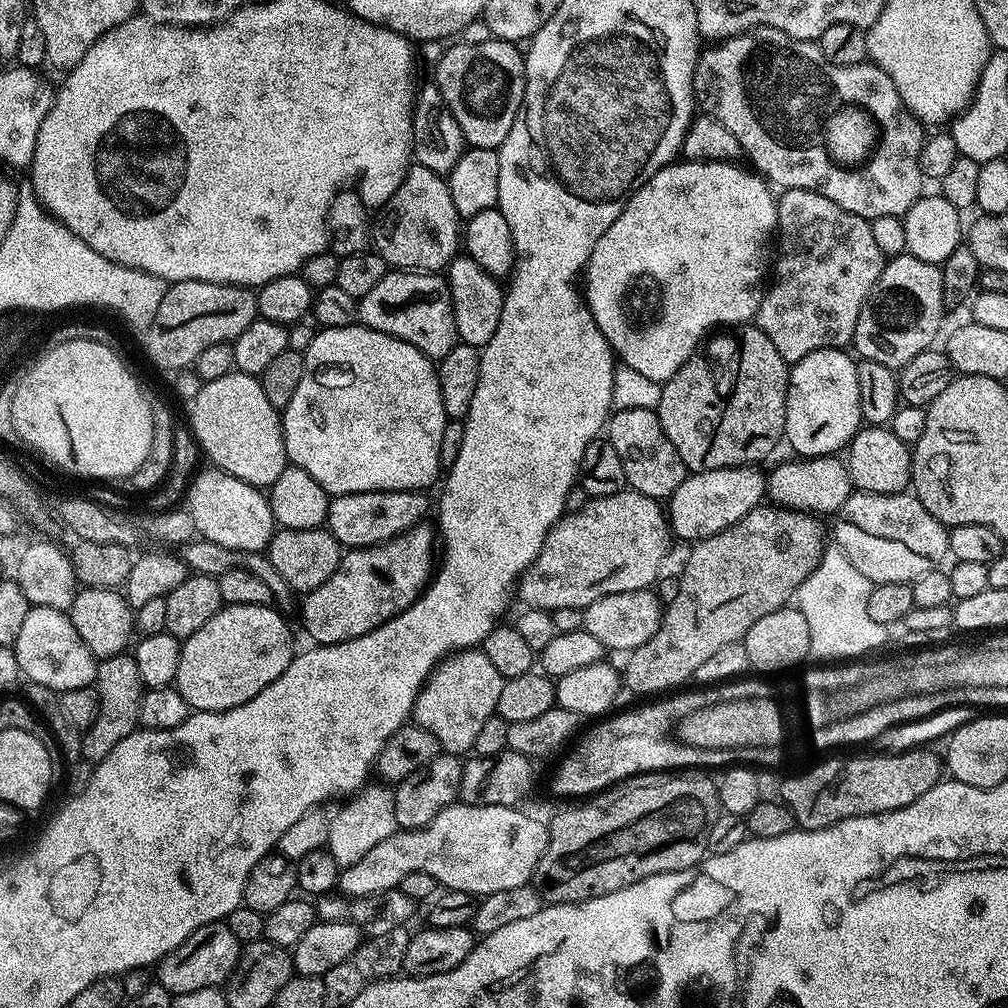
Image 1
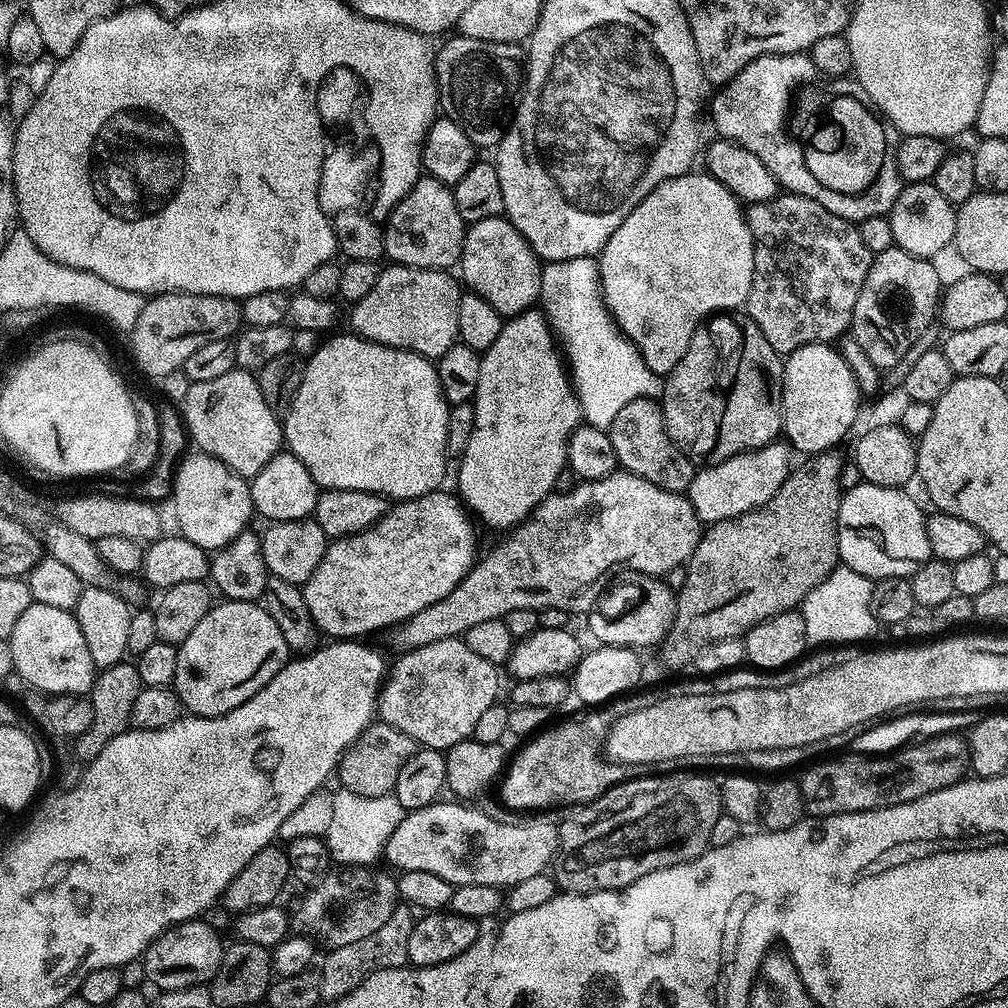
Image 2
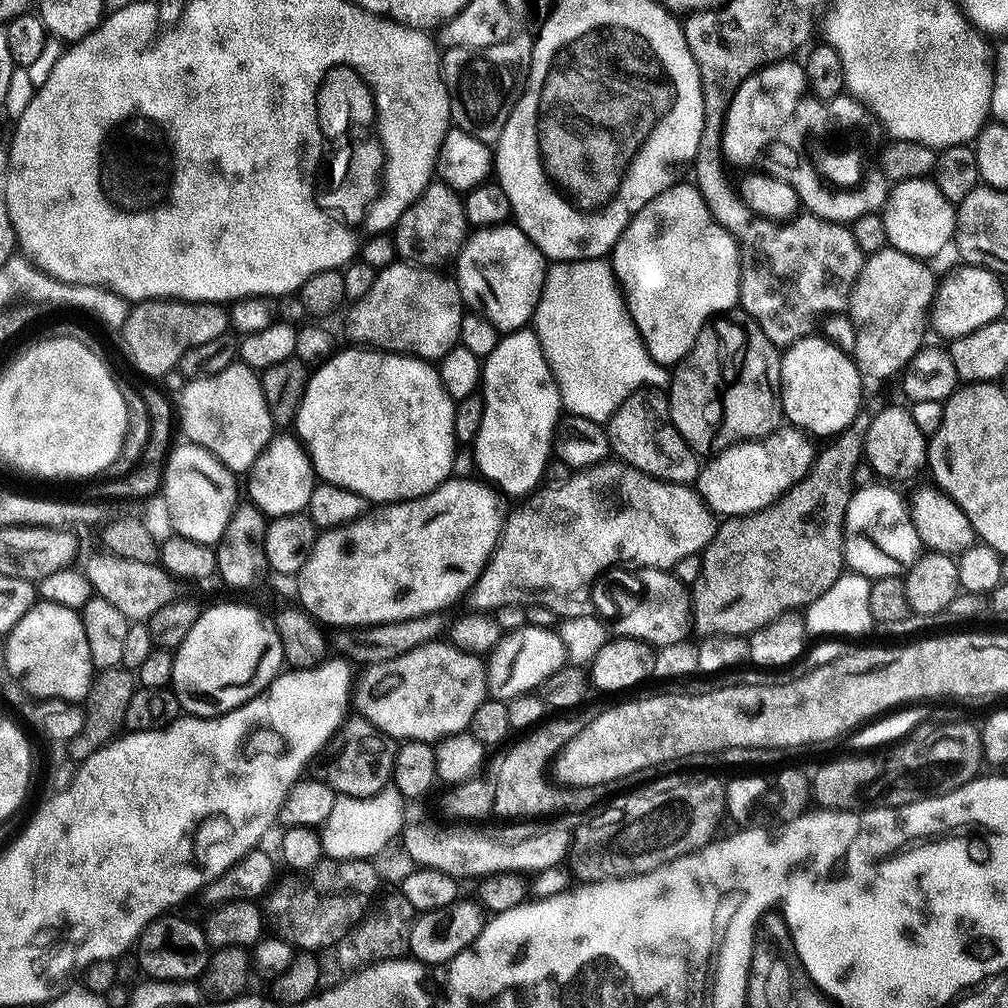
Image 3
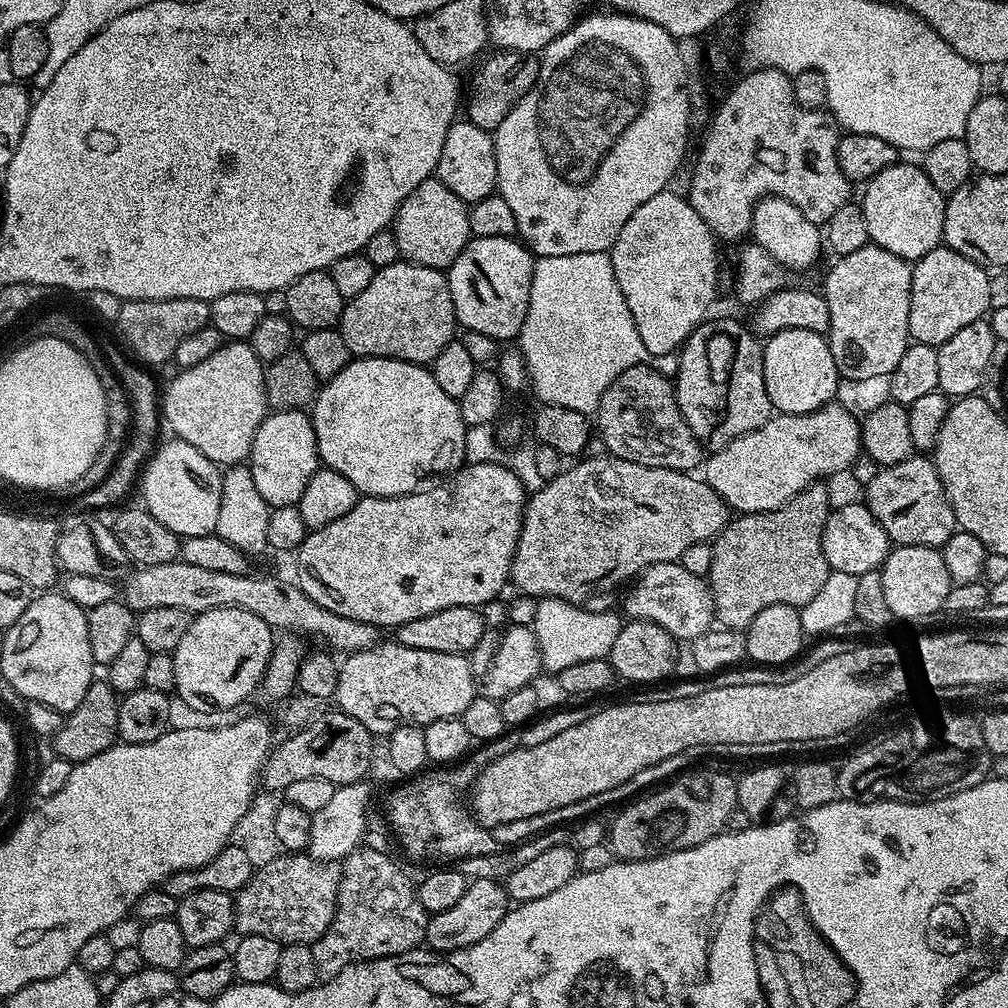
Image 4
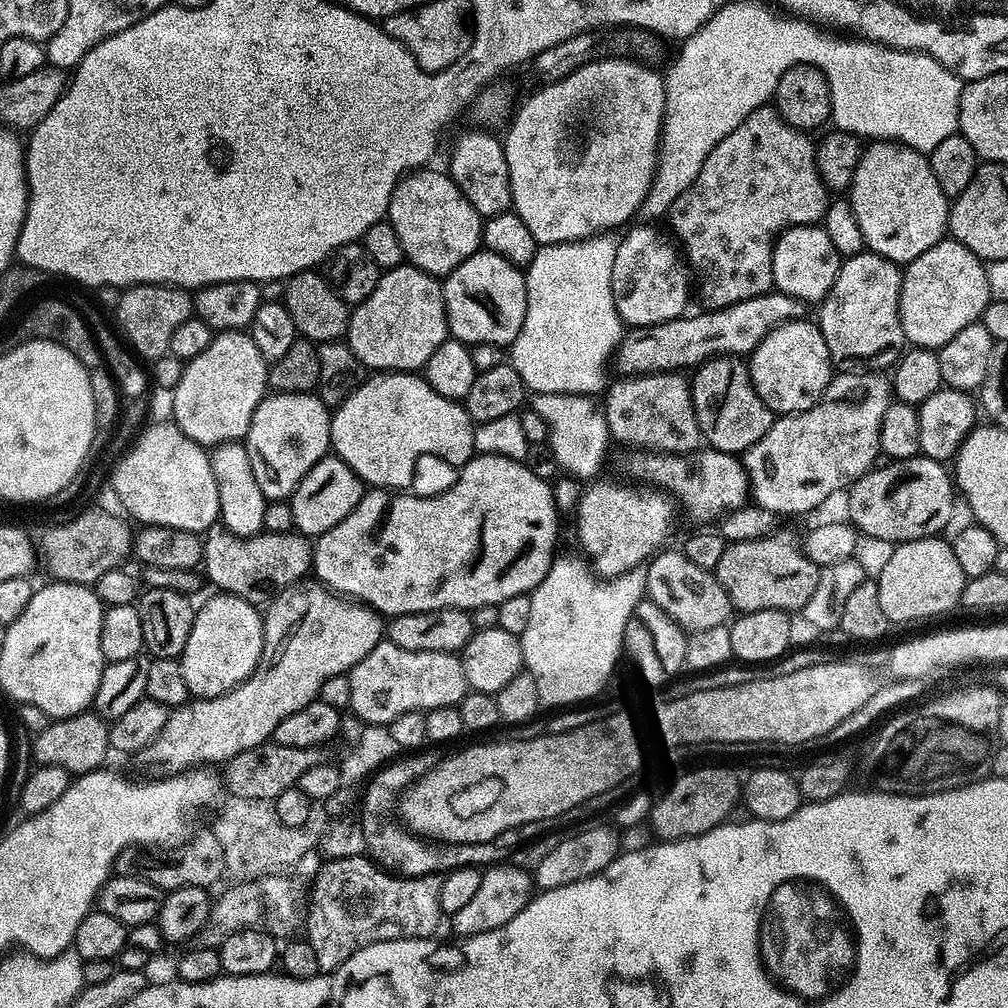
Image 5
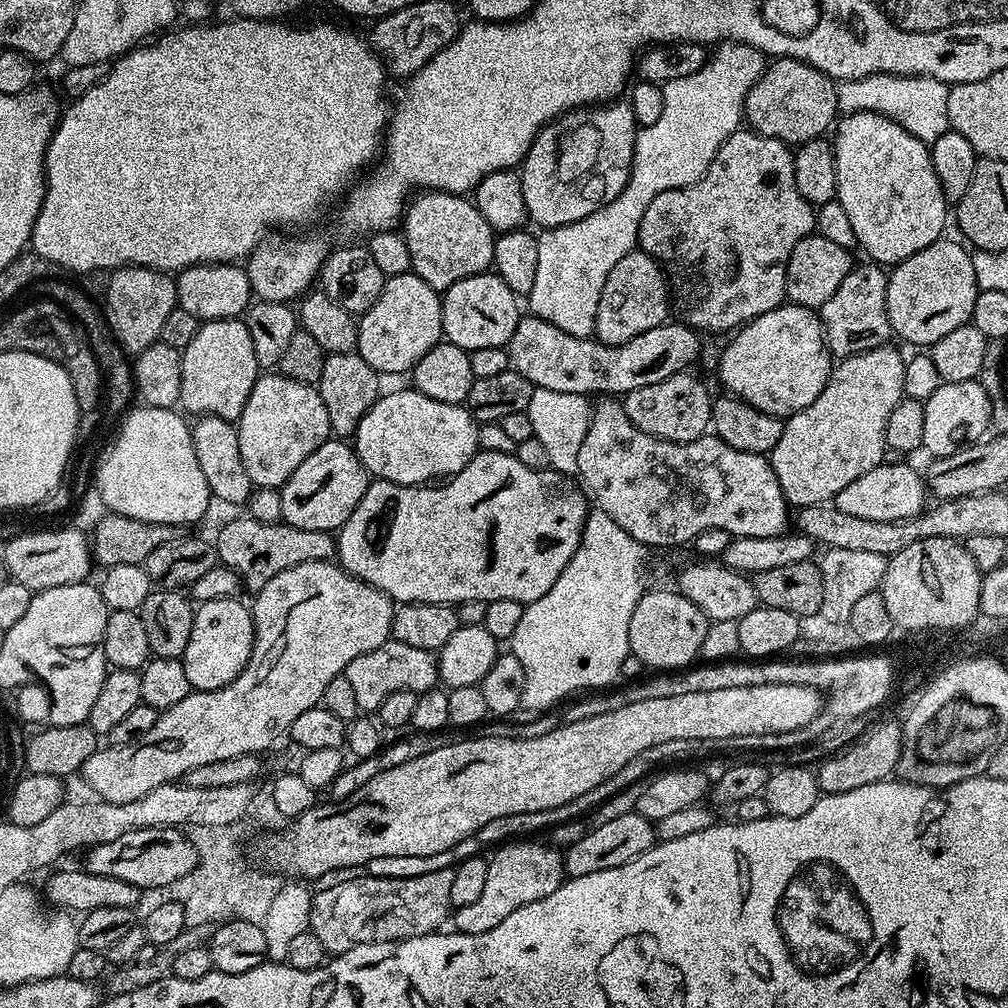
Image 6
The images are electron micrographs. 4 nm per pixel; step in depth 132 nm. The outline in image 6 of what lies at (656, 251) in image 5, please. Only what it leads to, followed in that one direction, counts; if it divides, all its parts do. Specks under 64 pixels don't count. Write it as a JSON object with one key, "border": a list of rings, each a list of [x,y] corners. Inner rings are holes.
{"border":[[[634,250],[610,270],[606,286],[602,286],[596,311],[595,339],[601,344],[630,342],[630,338],[638,338],[638,334],[646,334],[646,330],[654,330],[654,326],[665,323],[669,319],[668,312],[670,316],[670,284],[664,269],[654,257]]]}

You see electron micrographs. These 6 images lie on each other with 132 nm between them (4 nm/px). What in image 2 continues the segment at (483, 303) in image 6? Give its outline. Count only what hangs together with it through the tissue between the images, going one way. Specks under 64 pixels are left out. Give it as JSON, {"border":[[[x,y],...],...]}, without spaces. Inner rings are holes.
{"border":[[[495,216],[494,218],[482,218],[478,222],[468,224],[464,234],[464,248],[460,251],[458,261],[459,275],[464,275],[463,283],[471,291],[480,296],[494,310],[500,312],[501,317],[511,318],[519,316],[521,312],[527,312],[540,299],[540,274],[542,271],[541,261],[535,252],[529,248],[524,240],[524,235],[509,222],[504,216]]]}

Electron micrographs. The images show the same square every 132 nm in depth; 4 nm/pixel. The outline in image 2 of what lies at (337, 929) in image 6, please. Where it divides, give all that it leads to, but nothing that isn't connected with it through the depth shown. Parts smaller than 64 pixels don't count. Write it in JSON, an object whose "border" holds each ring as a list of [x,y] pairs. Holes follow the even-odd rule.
{"border":[[[397,906],[394,914],[390,914],[389,920],[379,930],[374,930],[370,938],[350,946],[331,949],[327,953],[324,965],[319,965],[318,968],[322,982],[321,1001],[331,1002],[350,994],[350,990],[354,990],[367,976],[378,970],[405,967],[408,964],[408,943],[413,923],[413,909],[408,906]]]}

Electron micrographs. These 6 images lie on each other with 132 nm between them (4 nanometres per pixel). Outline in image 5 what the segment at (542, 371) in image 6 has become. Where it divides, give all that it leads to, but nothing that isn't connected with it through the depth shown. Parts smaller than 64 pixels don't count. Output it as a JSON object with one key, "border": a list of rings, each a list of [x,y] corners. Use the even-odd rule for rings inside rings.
{"border":[[[777,292],[758,294],[758,298],[746,298],[746,302],[734,302],[734,306],[700,310],[697,316],[685,314],[677,320],[667,320],[649,328],[625,331],[616,348],[614,368],[620,376],[645,376],[651,372],[680,372],[695,369],[705,360],[715,356],[747,357],[778,326],[791,320],[803,320],[806,316],[803,300]]]}

